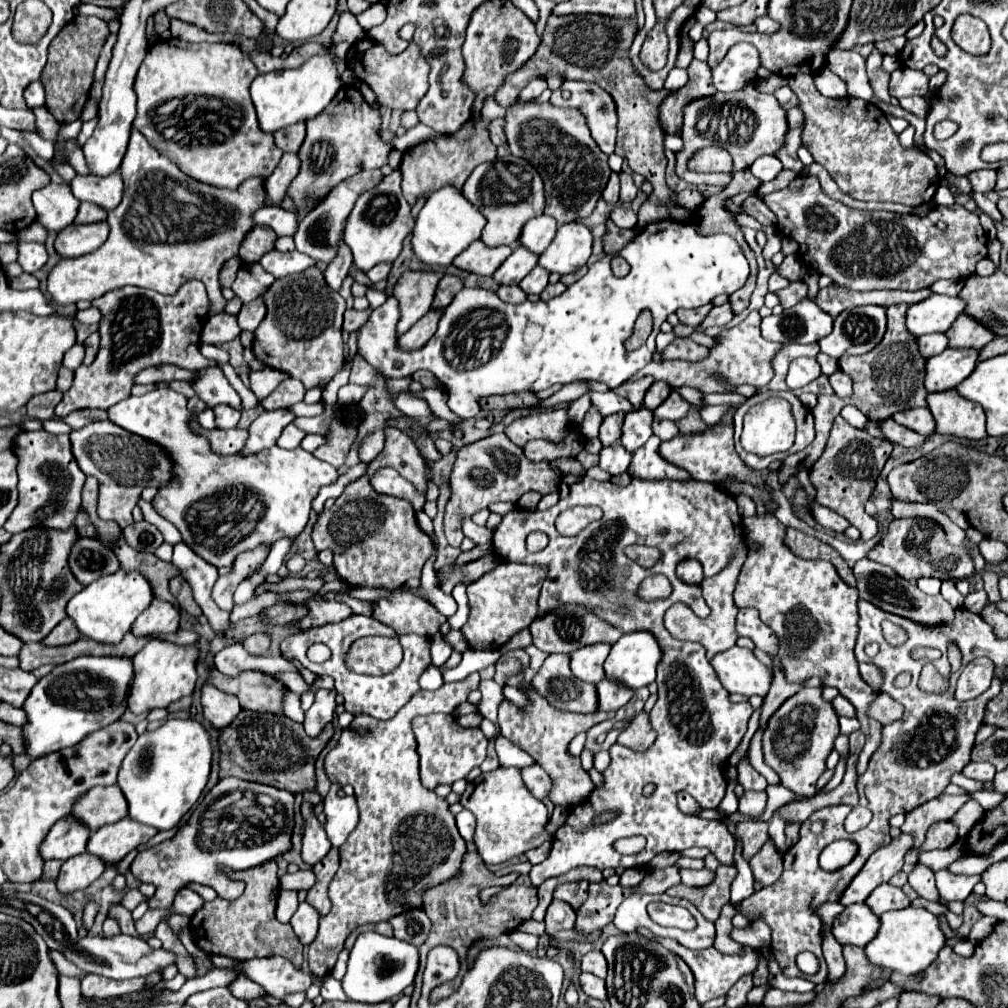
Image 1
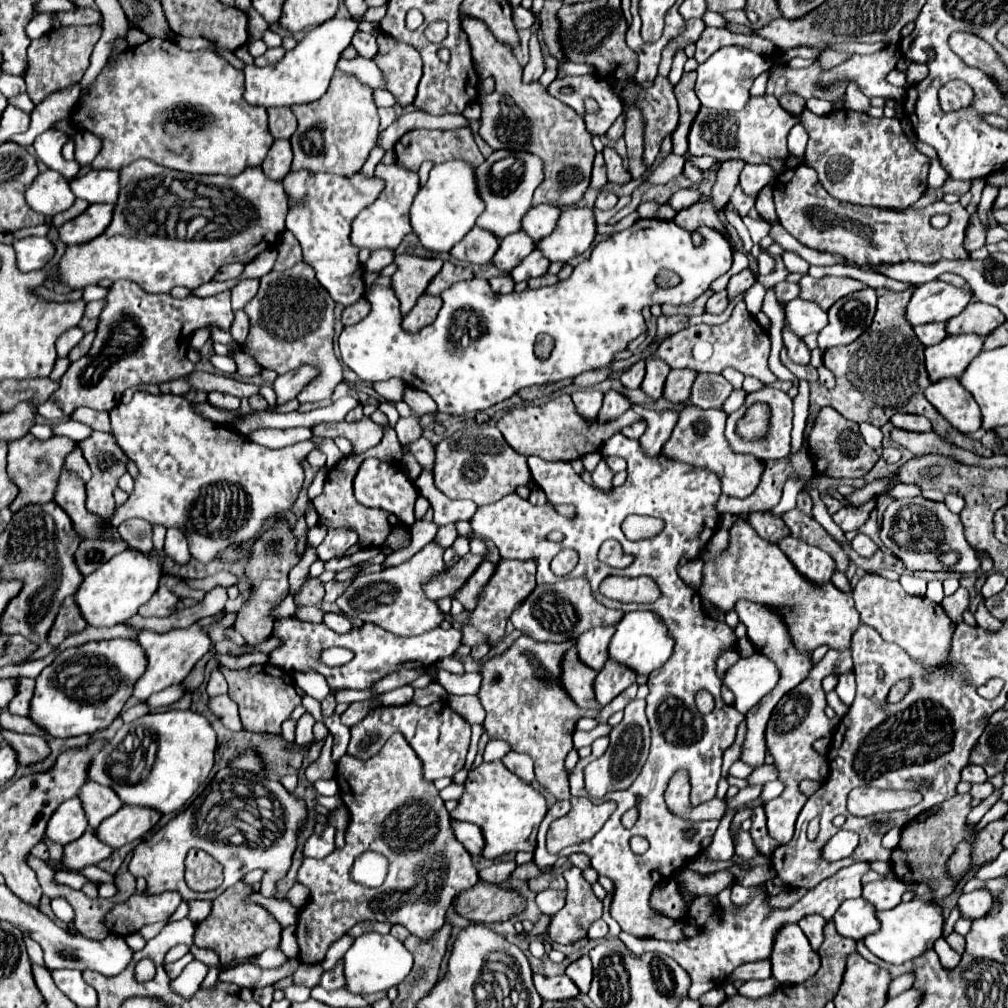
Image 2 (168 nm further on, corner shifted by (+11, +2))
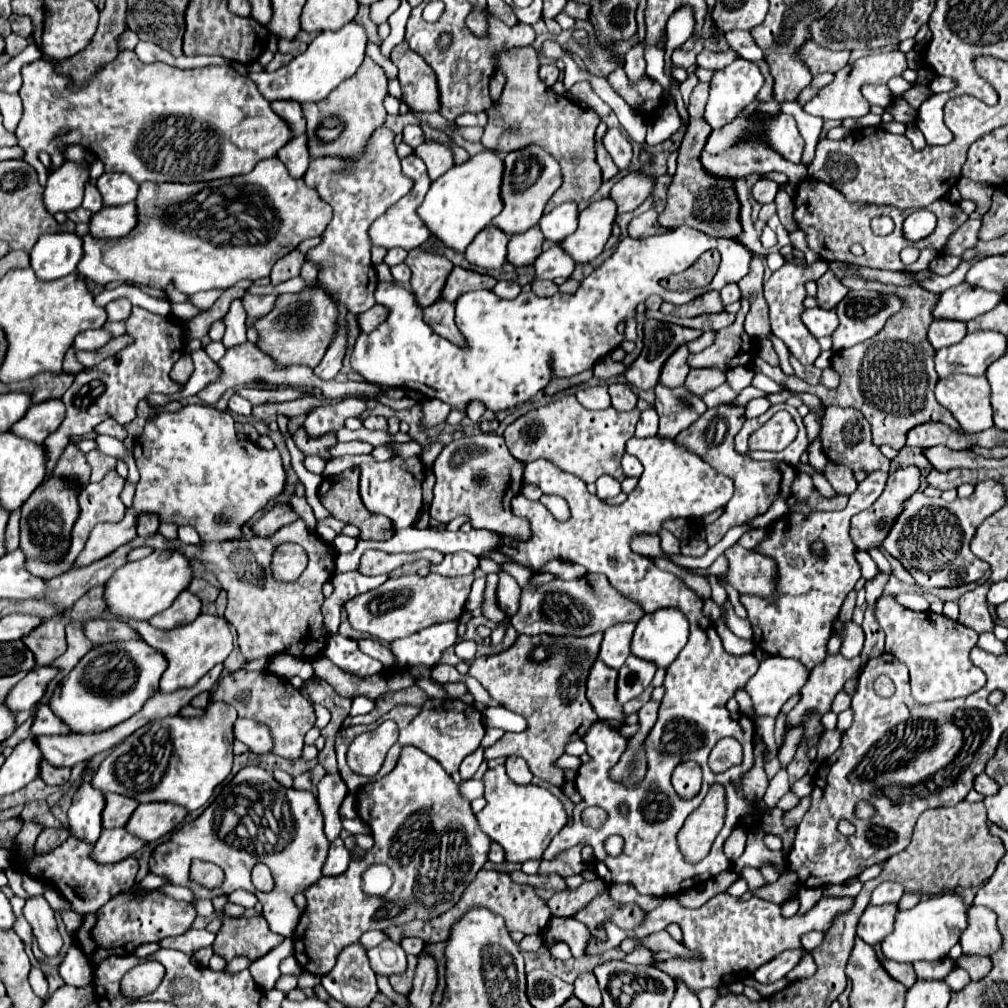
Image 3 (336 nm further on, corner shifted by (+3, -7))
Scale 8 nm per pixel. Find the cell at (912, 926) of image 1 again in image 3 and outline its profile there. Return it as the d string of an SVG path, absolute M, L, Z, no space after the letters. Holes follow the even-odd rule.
M946 892L922 900L918 906L906 912L898 912L894 932L882 942L884 956L900 964L914 964L918 960L934 962L946 958L946 954L960 940L960 934L966 928L966 910L968 906L962 902L960 896Z

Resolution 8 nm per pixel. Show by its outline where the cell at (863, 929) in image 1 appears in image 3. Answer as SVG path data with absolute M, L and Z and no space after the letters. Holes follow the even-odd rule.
M894 904L868 906L864 910L864 914L860 916L856 936L862 938L870 946L882 942L894 928L896 912L898 912L898 906L894 906Z

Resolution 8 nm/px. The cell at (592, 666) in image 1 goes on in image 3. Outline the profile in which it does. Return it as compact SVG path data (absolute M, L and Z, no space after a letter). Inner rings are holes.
M618 624L604 632L602 648L598 658L608 666L618 670L624 660L630 656L630 638L634 632L634 624Z

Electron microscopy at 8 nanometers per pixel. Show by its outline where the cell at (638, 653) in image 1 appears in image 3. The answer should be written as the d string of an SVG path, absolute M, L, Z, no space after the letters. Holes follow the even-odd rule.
M662 608L644 614L636 622L632 636L632 654L640 660L652 662L658 668L668 668L680 654L688 640L688 622L680 610Z

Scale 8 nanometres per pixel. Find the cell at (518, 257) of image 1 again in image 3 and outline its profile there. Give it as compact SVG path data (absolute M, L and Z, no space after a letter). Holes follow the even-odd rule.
M534 226L526 234L516 234L508 242L508 258L506 260L512 266L532 266L534 260L542 252L542 242L544 242L544 236L538 226Z

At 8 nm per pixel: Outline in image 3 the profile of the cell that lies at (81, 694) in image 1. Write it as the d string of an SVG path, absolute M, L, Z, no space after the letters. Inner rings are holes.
M142 640L94 646L58 684L50 698L50 710L72 734L104 732L134 716L154 696L162 670L166 670L166 658Z

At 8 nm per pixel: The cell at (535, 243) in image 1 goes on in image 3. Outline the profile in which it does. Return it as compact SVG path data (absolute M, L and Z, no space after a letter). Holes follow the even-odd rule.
M566 202L556 206L552 212L544 214L538 222L542 228L542 234L546 240L558 244L562 242L570 232L576 230L576 218L578 218L578 204Z

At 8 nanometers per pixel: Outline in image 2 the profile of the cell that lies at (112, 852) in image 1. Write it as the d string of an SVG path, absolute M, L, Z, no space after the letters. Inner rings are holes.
M124 805L118 813L100 823L96 835L112 849L118 849L150 831L160 821L160 817L162 813L156 813L156 809Z

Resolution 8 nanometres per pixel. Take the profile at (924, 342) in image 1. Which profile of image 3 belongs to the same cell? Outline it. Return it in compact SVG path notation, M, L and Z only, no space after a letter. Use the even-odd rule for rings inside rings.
M932 322L928 328L928 340L934 350L958 344L966 336L964 322Z

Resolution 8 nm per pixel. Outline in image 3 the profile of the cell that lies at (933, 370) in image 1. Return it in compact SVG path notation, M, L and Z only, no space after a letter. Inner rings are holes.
M994 332L966 334L958 344L936 350L934 362L940 378L950 374L982 376L986 368L1006 352L1006 336Z

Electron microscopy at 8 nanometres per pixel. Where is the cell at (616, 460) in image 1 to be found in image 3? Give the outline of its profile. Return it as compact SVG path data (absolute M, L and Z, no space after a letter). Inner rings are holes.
M624 454L624 458L622 458L622 470L624 470L624 474L626 474L628 478L640 478L640 474L642 474L642 464L640 464L638 458L634 458L634 456L630 456L630 454Z

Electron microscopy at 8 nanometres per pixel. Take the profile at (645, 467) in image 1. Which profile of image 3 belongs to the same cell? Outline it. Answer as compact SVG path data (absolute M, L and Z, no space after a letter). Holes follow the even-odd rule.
M662 384L656 386L656 404L654 404L658 416L660 416L660 438L676 438L684 428L688 428L698 416L704 414L706 406L700 396L690 394L684 386L680 388L666 388Z

